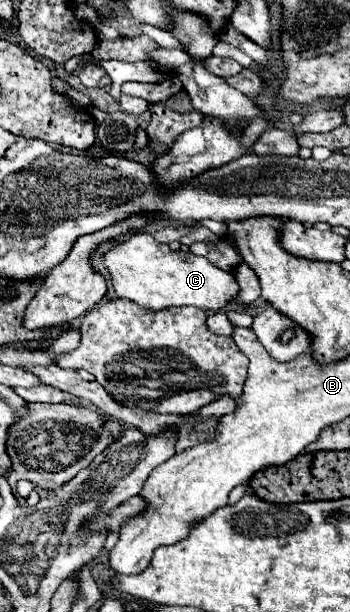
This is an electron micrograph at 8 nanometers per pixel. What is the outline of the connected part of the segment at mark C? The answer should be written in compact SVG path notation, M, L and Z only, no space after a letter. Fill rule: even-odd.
M135 234L105 256L105 266L111 274L117 296L129 298L143 308L163 310L171 306L197 306L217 312L233 302L239 294L239 284L231 272L219 270L207 258L191 252L175 252L167 244L157 242L151 234Z

